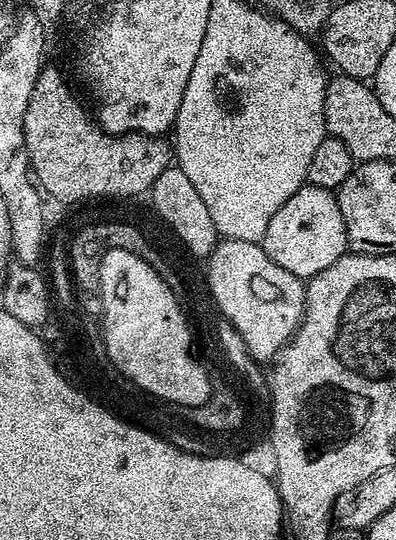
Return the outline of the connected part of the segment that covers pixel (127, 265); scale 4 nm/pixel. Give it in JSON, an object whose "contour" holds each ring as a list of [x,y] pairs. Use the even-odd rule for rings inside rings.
{"contour":[[[108,249],[100,263],[103,347],[116,372],[137,389],[172,404],[202,407],[211,399],[212,381],[192,357],[189,317],[170,286],[142,258],[126,250]]]}

